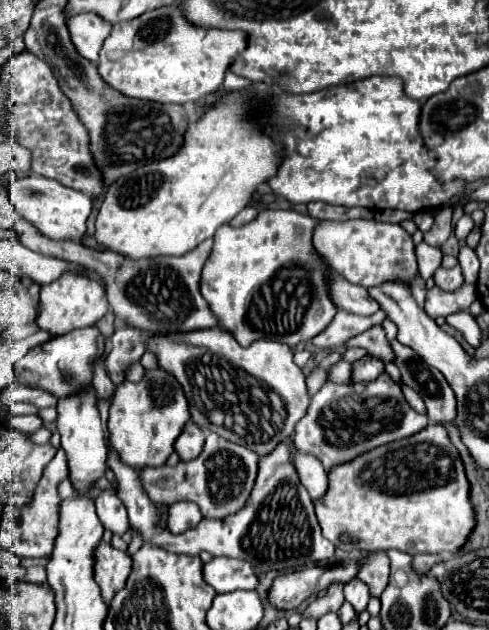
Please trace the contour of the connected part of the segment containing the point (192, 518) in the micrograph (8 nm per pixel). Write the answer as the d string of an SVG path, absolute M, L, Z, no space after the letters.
M181 500L181 502L175 502L169 506L167 528L173 534L181 534L181 532L197 526L201 522L201 518L203 518L203 514L197 508L197 504L191 504L189 500Z

